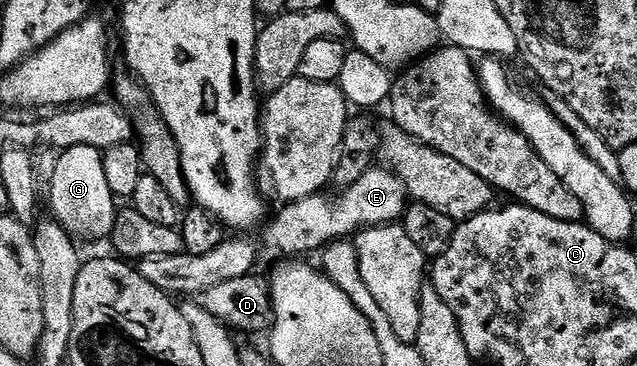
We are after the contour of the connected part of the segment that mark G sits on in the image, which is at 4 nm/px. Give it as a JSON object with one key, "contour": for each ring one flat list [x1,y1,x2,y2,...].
{"contour":[[74,146,65,148,59,153,56,165,52,168,52,185,46,192,46,204,52,207,51,219,55,220,61,228,72,238,81,236,84,240,100,240,111,237,112,227,116,221,118,211,118,198,110,190,110,185,106,182,106,170,102,170,104,161,101,149,90,146]]}

